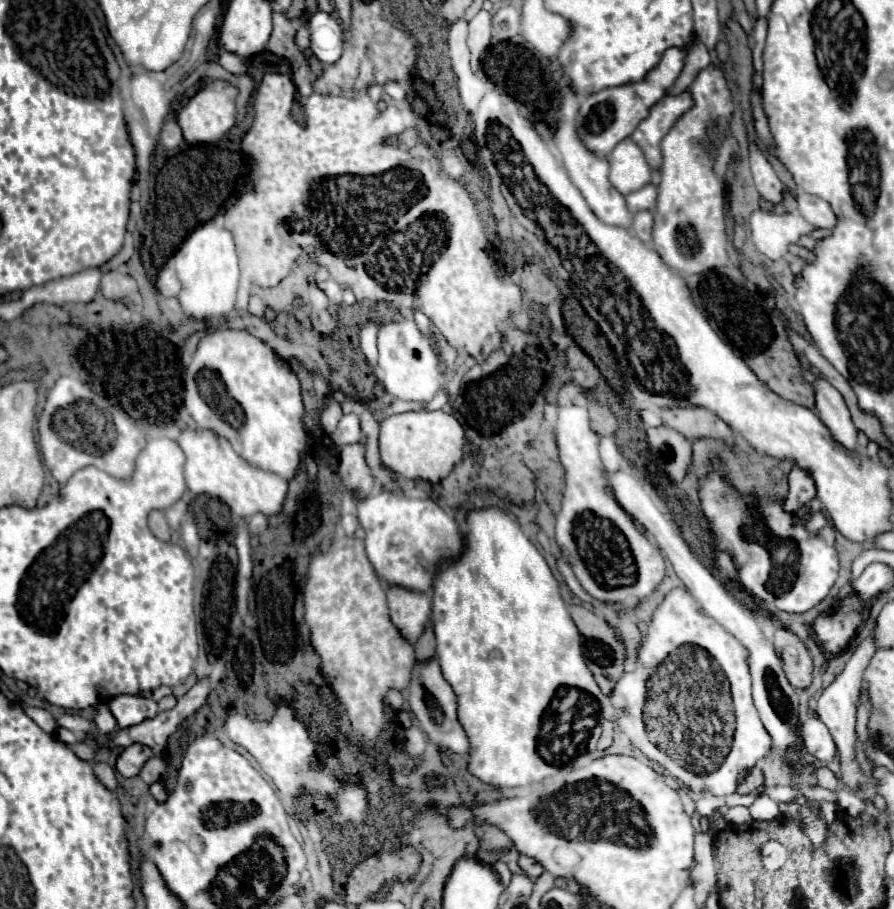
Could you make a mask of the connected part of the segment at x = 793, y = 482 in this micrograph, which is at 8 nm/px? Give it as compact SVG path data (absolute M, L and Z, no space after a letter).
M792 468L790 476L790 492L788 498L784 500L784 510L788 514L794 514L800 506L808 504L816 496L816 488L806 472L800 472L800 468Z

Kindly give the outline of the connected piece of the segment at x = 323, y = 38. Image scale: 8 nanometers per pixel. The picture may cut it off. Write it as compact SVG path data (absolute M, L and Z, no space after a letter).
M316 12L308 20L312 46L310 50L318 56L320 62L332 64L342 56L342 30L332 14Z

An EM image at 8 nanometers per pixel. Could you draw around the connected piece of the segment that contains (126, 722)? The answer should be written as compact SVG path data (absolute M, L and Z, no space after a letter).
M120 694L120 696L110 698L106 702L106 706L112 712L112 716L116 718L118 726L122 726L122 728L136 726L136 724L140 724L148 718L154 718L158 714L158 704L144 696Z

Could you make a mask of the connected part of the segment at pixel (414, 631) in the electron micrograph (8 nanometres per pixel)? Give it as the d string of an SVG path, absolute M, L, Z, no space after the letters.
M386 586L386 596L392 622L400 628L404 638L414 644L430 618L430 596L404 586Z

